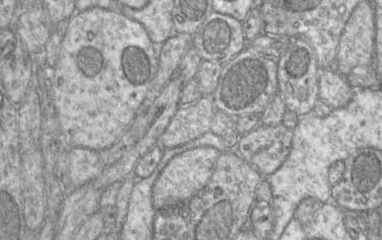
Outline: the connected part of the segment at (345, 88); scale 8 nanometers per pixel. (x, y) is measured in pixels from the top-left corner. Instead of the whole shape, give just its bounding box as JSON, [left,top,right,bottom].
[318,68,353,109]

